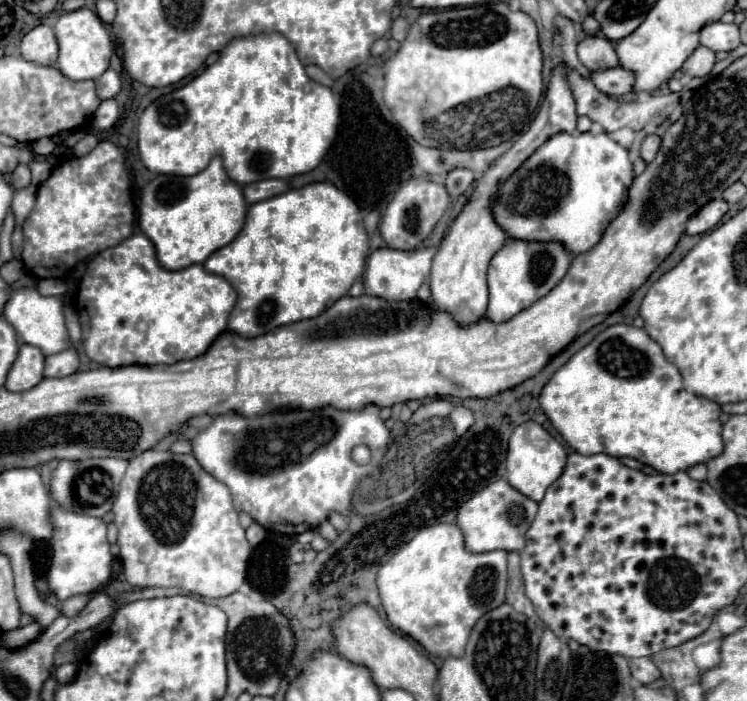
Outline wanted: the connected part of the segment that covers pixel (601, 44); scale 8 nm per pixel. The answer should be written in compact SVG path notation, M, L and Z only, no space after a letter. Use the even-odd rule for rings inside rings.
M587 35L577 45L579 59L591 71L603 71L611 67L619 67L619 57L613 49L613 43L601 35Z

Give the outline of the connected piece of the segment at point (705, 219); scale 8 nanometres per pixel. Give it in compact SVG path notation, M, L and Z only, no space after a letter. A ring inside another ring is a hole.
M723 199L709 201L703 209L699 209L697 215L693 215L687 221L687 235L701 235L701 233L713 229L721 221L721 217L727 213L727 209L729 209L729 205Z

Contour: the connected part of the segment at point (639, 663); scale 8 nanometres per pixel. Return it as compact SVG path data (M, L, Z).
M649 657L631 659L631 661L629 661L629 667L631 667L631 675L633 675L641 685L649 685L649 683L661 679L659 667L657 667Z

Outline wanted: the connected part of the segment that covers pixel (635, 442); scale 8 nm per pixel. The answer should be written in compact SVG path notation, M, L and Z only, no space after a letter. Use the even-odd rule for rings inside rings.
M613 325L613 327L607 327L603 333L599 333L587 347L583 347L579 353L575 353L559 371L555 371L555 375L549 379L549 383L543 387L541 395L539 395L539 403L543 407L543 411L547 413L549 421L553 423L553 427L561 433L561 437L569 443L569 447L573 447L577 453L581 455L595 455L595 453L607 453L611 457L633 457L649 467L653 467L655 471L659 473L667 473L667 475L673 475L677 471L687 471L689 467L693 465L699 465L699 463L707 463L711 457L717 457L719 453L723 453L723 439L721 439L721 407L707 399L707 397L697 397L689 391L685 391L683 387L683 379L681 379L681 373L679 369L669 363L659 347L657 341L653 341L645 329L639 329L639 327L633 327L633 325Z

